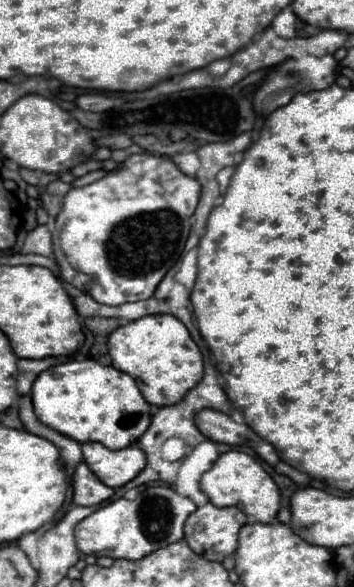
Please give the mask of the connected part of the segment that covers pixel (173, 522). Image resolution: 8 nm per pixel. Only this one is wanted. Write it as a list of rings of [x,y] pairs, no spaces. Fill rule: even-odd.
[[[147,487],[129,501],[125,497],[97,509],[75,527],[77,549],[85,555],[113,559],[143,559],[145,555],[183,539],[183,525],[195,511],[195,503],[171,487]]]

